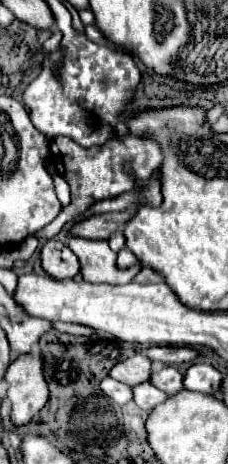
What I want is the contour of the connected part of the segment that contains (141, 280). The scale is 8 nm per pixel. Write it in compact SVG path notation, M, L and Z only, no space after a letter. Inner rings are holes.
M144 266L142 270L140 270L140 274L136 276L136 282L138 284L150 284L150 282L164 282L164 276L162 274L158 274L154 268L150 270L150 266Z

